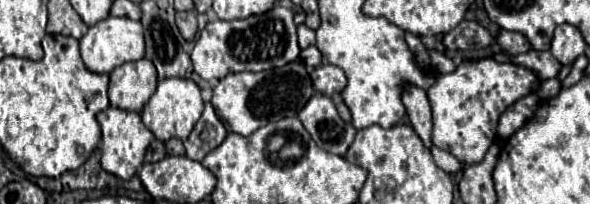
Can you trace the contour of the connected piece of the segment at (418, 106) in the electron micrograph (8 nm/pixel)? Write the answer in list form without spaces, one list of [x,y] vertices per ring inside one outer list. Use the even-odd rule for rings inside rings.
[[[408,86],[404,90],[402,102],[406,106],[408,118],[416,134],[422,138],[426,148],[432,148],[432,110],[430,110],[430,100],[422,88]]]

